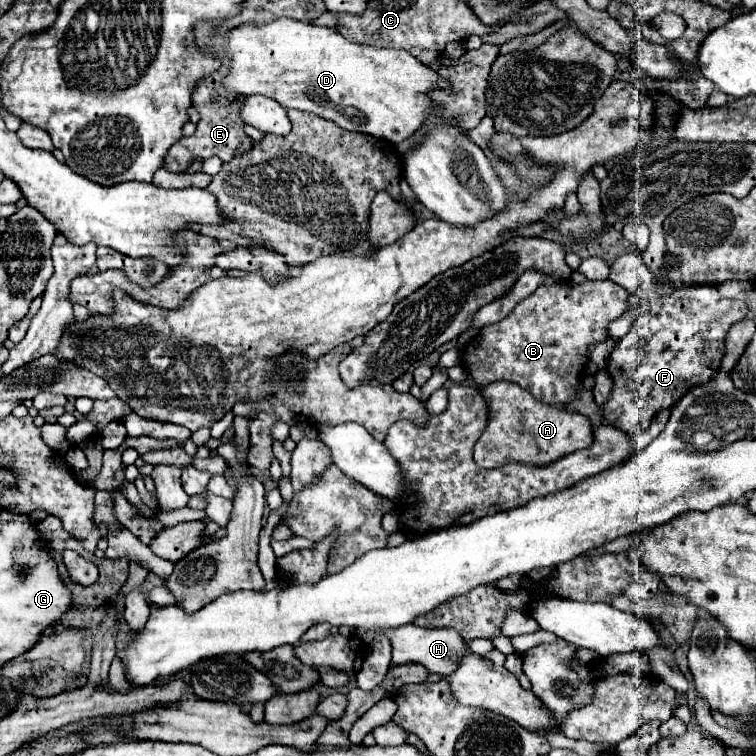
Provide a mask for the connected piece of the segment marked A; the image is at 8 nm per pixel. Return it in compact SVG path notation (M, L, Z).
M489 383L481 389L487 403L489 417L487 427L475 443L473 459L479 467L491 469L507 461L521 461L527 465L547 465L557 461L565 453L573 453L591 445L591 423L579 413L557 409L553 405L537 401L529 391L515 383Z

